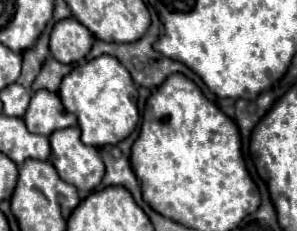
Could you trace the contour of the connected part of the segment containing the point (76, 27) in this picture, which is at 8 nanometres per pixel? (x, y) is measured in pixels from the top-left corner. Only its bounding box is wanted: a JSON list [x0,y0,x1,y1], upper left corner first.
[50,17,94,63]

